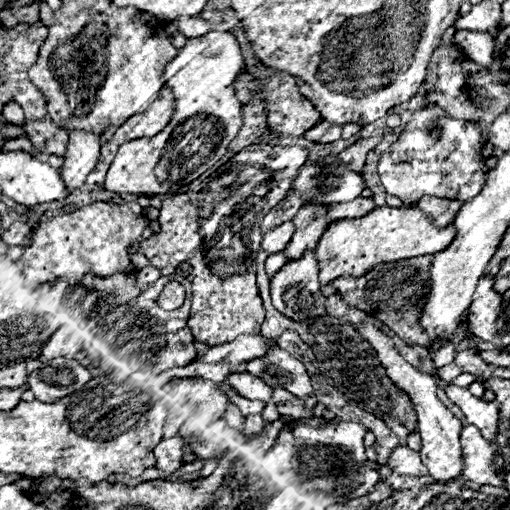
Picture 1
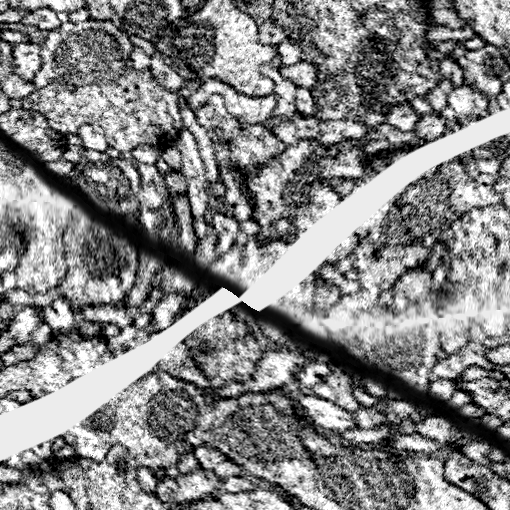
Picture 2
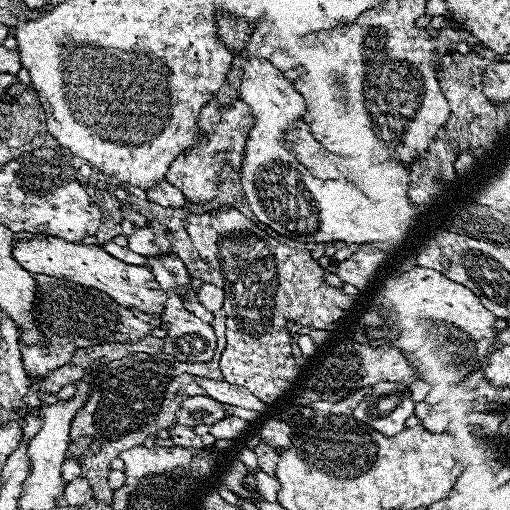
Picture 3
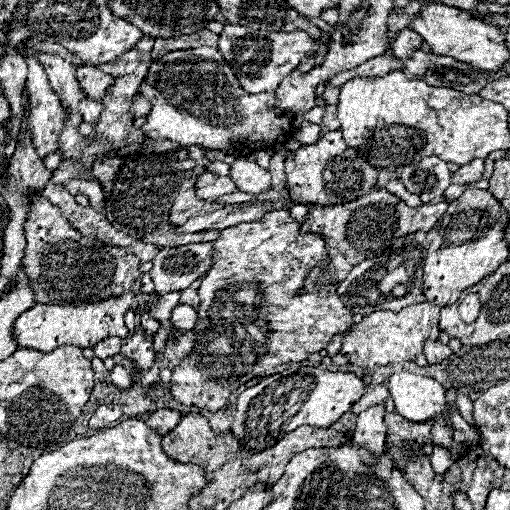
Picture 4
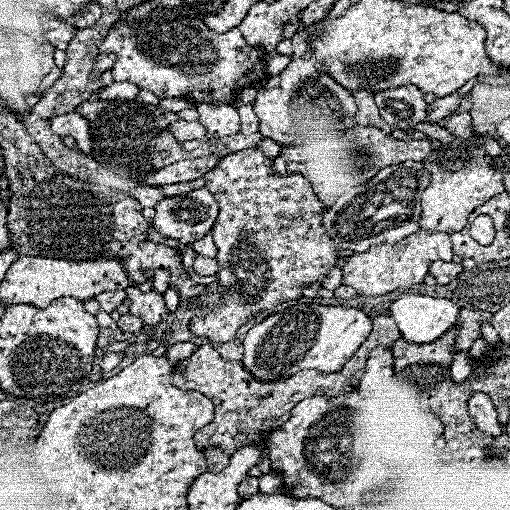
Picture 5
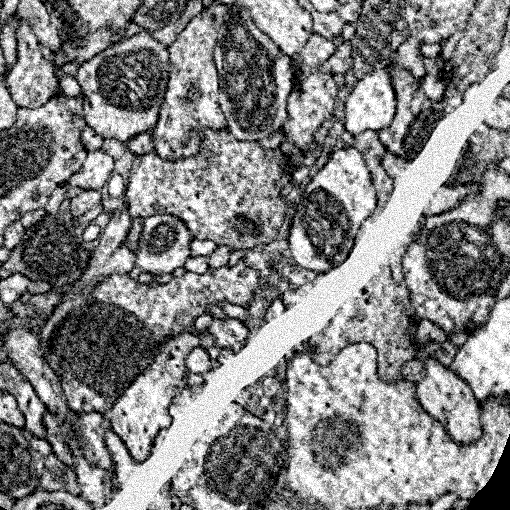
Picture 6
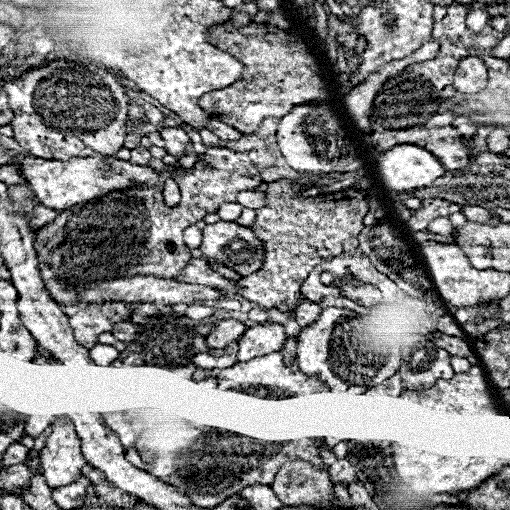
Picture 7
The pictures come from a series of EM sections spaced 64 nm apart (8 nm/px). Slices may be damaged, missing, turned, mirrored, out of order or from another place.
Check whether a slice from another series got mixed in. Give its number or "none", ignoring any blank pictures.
2

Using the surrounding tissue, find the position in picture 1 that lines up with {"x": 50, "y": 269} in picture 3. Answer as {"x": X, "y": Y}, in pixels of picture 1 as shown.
{"x": 423, "y": 245}

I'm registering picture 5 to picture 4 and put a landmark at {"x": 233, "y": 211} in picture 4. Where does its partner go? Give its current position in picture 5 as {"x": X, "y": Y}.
{"x": 213, "y": 153}

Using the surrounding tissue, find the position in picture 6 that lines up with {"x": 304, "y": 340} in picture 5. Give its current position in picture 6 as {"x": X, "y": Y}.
{"x": 333, "y": 215}

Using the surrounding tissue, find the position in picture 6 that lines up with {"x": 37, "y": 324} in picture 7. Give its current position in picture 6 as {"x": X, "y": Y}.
{"x": 15, "y": 355}

